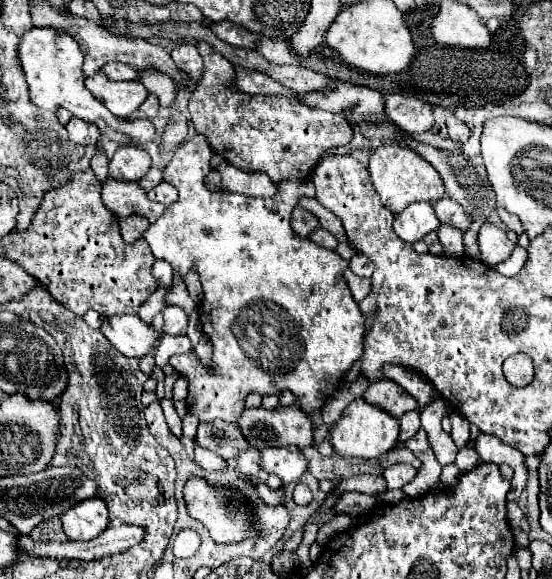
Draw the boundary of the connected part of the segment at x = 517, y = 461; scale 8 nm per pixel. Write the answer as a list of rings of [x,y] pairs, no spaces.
[[[481,433],[477,437],[477,443],[475,443],[475,449],[477,453],[481,455],[481,461],[485,463],[507,463],[509,467],[513,467],[513,478],[511,480],[511,488],[507,493],[507,501],[517,501],[520,497],[525,485],[527,485],[527,465],[525,465],[525,455],[511,447],[511,445],[505,445],[499,437],[493,437],[493,435],[485,435]]]

